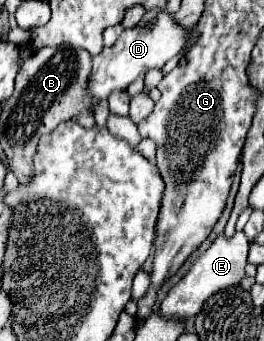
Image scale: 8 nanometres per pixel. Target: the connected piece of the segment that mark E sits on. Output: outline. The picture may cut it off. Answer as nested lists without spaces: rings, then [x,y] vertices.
[[[236,231],[232,237],[226,237],[220,233],[212,245],[192,263],[190,271],[176,283],[166,299],[160,305],[160,313],[174,317],[174,319],[188,319],[196,317],[198,311],[202,311],[202,303],[216,291],[224,291],[226,287],[236,287],[244,279],[244,267],[246,267],[246,257],[248,257],[248,239],[242,231]]]

